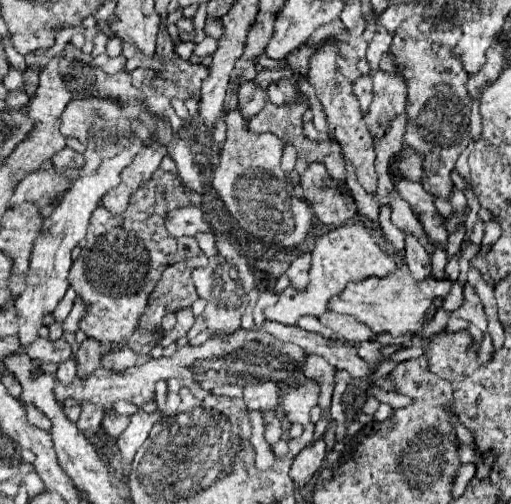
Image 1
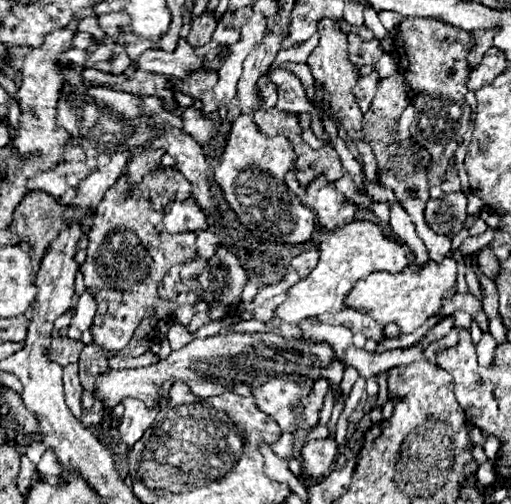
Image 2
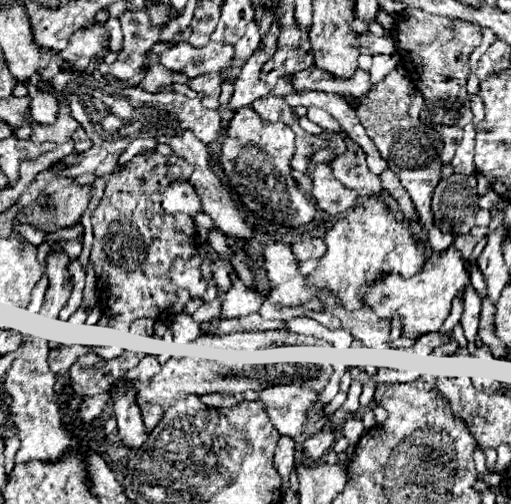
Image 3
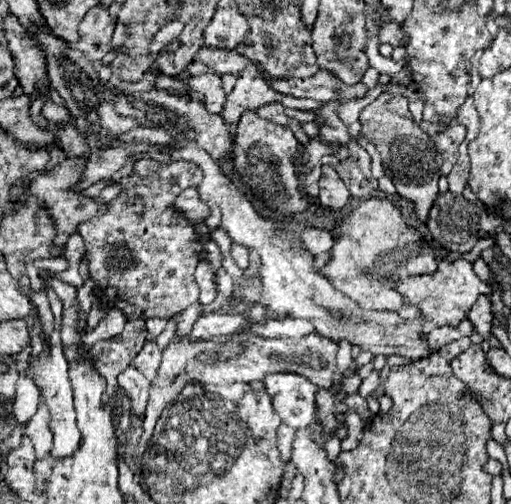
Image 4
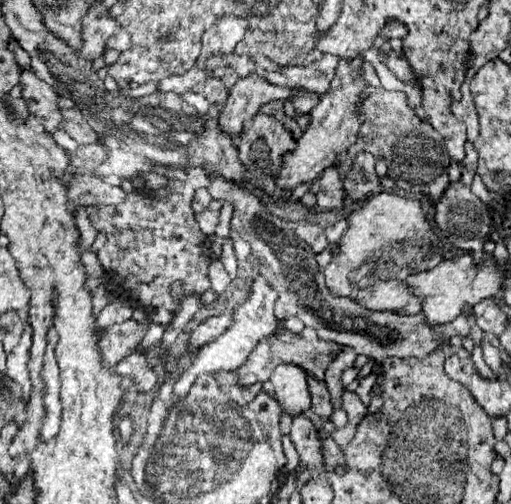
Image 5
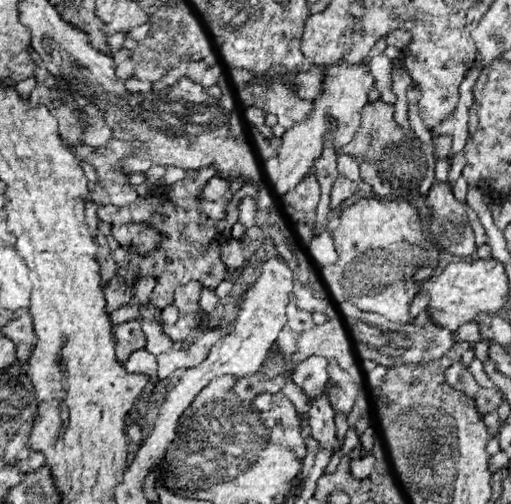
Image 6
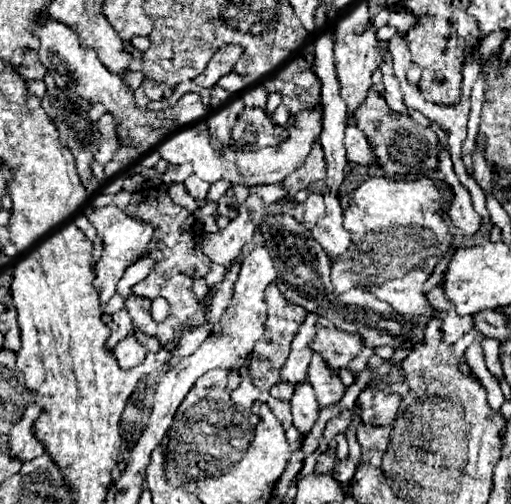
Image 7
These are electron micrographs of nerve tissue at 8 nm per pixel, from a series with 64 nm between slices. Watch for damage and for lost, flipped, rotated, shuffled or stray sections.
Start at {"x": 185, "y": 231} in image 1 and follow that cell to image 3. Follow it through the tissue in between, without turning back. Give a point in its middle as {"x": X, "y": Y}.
{"x": 178, "y": 197}

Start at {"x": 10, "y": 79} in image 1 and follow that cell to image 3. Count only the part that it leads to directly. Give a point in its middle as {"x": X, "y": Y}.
{"x": 44, "y": 110}

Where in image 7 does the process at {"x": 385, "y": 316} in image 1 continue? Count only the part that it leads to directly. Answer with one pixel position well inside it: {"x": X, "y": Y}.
{"x": 493, "y": 276}

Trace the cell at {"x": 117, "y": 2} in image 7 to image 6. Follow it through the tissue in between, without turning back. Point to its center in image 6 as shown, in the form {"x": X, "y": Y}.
{"x": 122, "y": 14}

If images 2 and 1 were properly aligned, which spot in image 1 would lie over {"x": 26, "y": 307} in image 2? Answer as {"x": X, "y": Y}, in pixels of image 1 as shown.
{"x": 18, "y": 305}

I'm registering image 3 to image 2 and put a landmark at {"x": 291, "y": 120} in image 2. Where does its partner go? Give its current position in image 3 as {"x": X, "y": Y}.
{"x": 288, "y": 109}

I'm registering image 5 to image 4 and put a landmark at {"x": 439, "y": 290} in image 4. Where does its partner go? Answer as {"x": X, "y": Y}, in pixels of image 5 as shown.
{"x": 430, "y": 289}

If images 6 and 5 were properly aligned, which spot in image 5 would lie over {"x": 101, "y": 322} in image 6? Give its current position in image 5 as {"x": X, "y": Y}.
{"x": 94, "y": 318}

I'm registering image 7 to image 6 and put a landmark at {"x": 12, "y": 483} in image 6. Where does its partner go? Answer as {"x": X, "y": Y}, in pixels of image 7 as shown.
{"x": 8, "y": 480}

